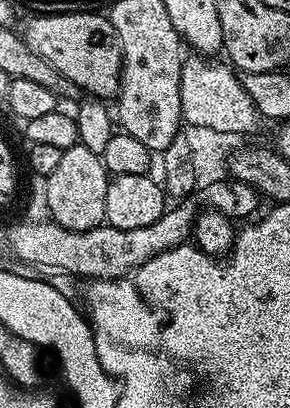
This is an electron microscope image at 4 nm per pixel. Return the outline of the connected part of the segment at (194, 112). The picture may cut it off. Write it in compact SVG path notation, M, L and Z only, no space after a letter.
M201 55L185 57L182 68L182 120L187 125L201 126L218 132L234 132L251 135L262 119L239 75L225 63L218 63Z

